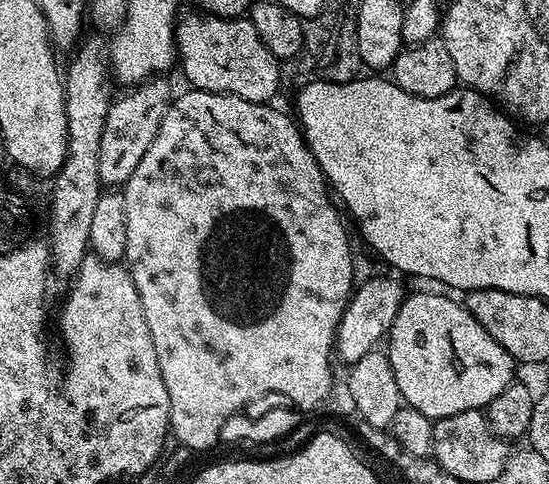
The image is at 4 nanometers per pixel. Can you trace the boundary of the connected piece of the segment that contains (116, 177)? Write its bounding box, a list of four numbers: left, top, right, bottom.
[98,75,172,187]

